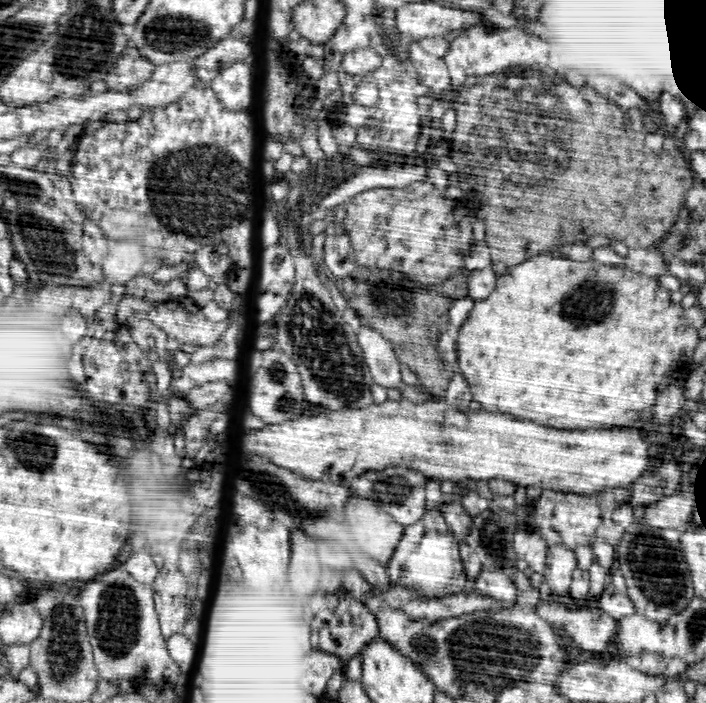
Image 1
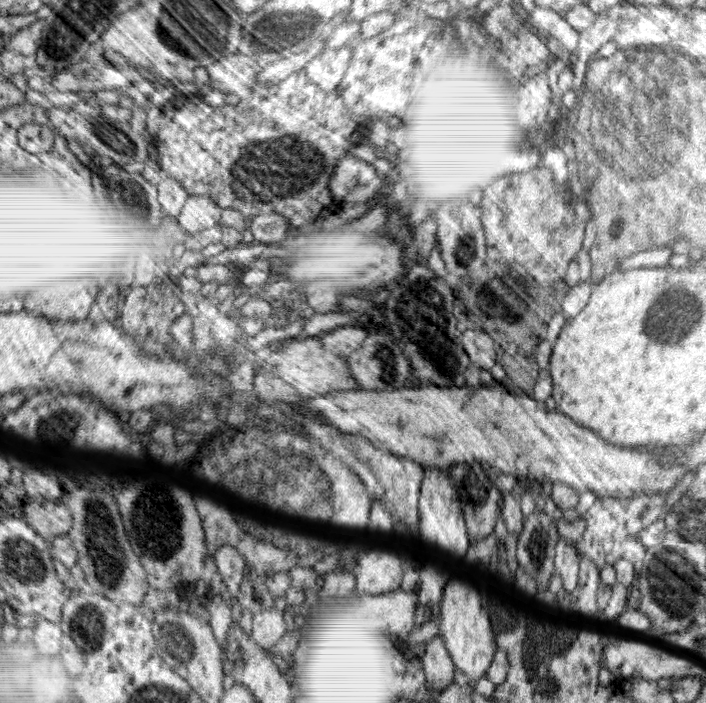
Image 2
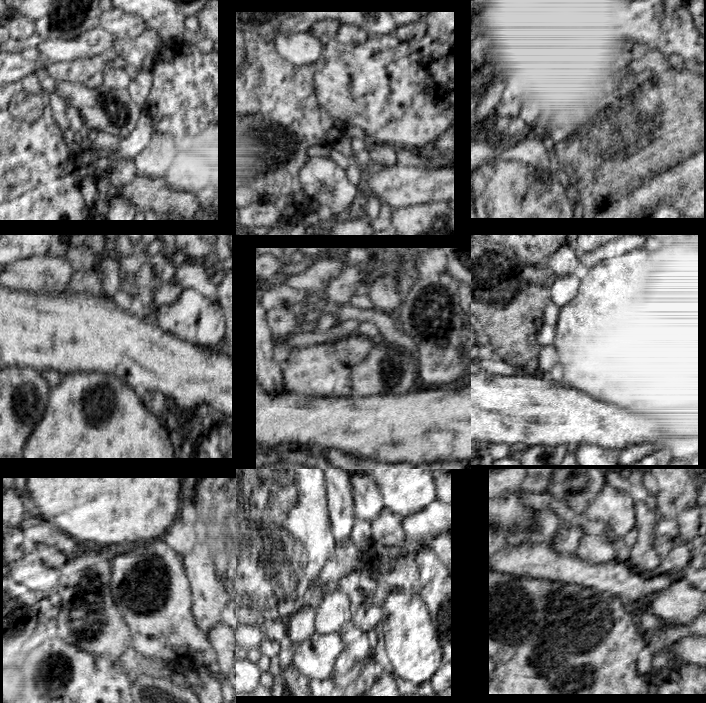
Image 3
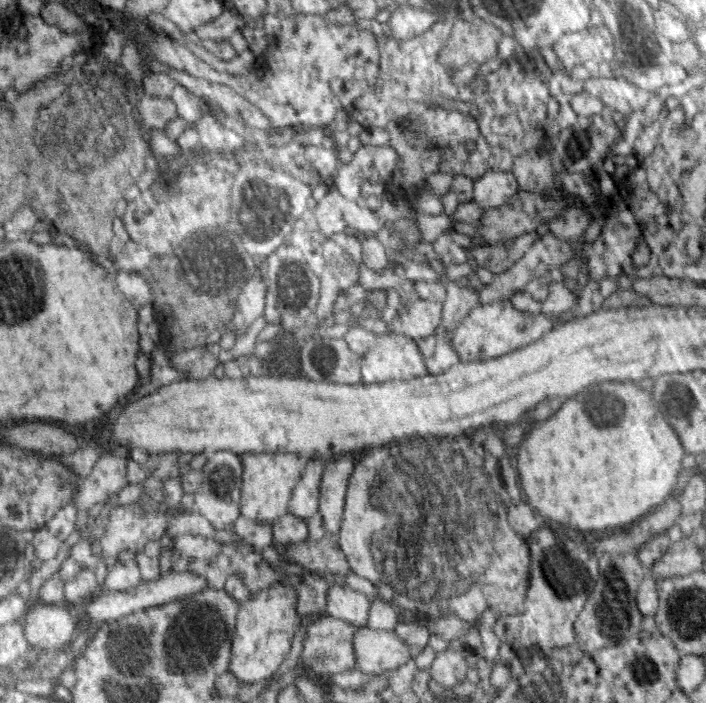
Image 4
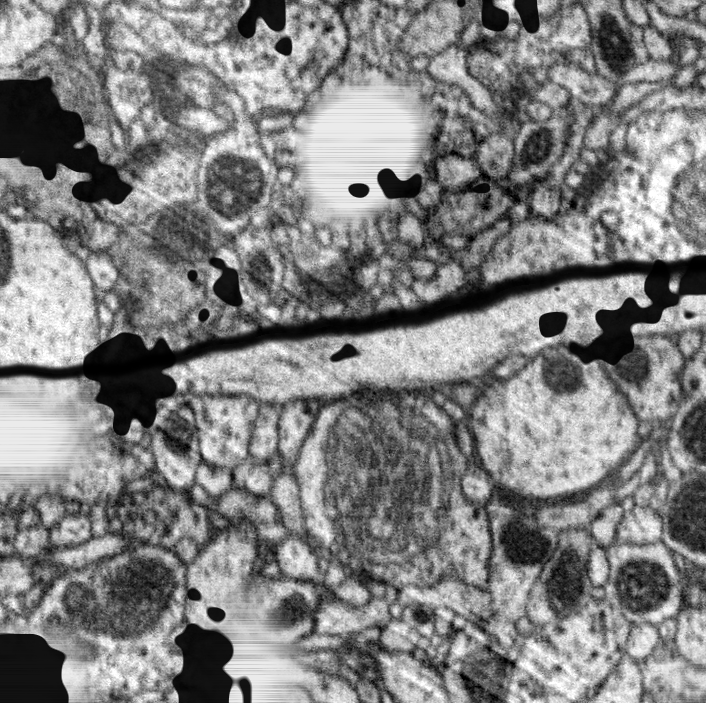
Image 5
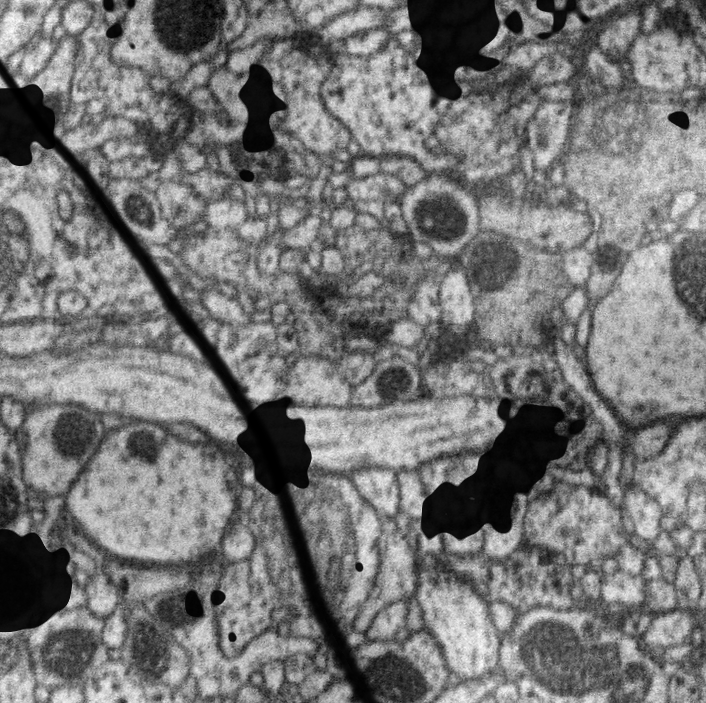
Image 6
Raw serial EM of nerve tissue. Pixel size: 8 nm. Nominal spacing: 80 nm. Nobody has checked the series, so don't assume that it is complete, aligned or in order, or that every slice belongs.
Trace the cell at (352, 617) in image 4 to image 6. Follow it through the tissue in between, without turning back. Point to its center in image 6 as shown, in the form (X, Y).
(392, 619)

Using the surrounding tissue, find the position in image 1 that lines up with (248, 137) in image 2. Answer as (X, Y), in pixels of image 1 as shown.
(164, 152)

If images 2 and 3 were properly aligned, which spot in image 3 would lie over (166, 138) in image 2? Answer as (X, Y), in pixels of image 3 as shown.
(157, 96)

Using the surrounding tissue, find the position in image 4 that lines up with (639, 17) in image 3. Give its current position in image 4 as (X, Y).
(51, 43)

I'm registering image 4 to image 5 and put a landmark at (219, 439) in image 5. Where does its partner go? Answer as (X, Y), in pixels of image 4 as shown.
(263, 490)

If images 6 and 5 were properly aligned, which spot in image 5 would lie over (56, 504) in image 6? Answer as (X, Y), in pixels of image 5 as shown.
(646, 434)

